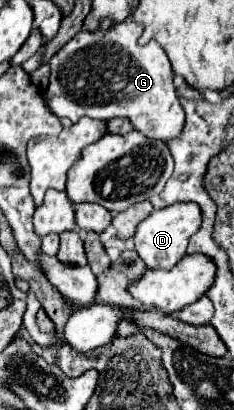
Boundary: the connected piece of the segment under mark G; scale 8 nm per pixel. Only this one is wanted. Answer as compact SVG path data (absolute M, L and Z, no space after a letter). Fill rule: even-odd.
M124 20L108 32L80 32L80 38L72 38L50 58L50 84L44 94L48 108L72 122L78 122L82 116L98 120L124 116L144 136L164 142L180 136L184 130L184 110L176 96L172 66L156 42L138 46L142 30L140 24Z

